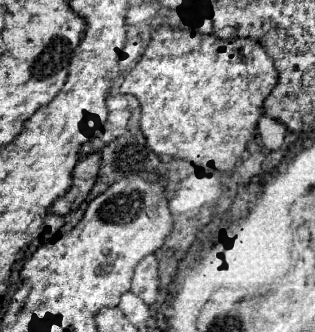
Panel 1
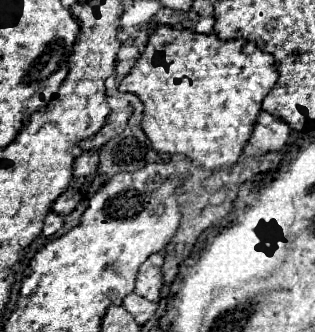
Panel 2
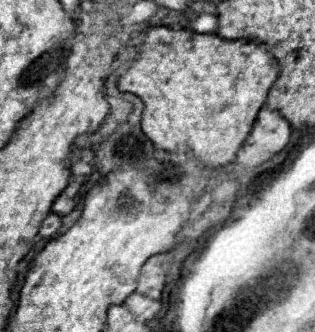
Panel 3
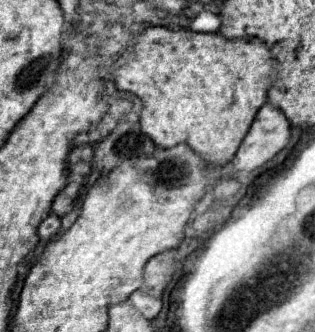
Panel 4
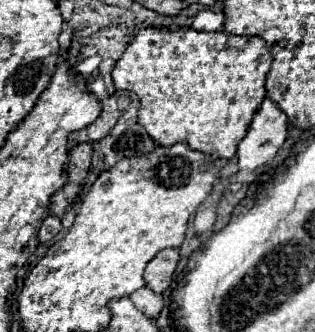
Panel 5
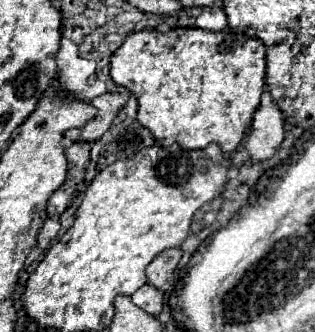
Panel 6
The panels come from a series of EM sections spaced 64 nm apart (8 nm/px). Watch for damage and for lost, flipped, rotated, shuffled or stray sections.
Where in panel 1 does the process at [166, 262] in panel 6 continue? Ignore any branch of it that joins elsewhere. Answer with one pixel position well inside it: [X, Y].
[145, 281]

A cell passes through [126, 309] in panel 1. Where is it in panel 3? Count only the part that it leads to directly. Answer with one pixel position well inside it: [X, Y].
[140, 305]

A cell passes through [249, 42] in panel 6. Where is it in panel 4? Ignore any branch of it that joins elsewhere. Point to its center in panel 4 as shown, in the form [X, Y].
[202, 89]

